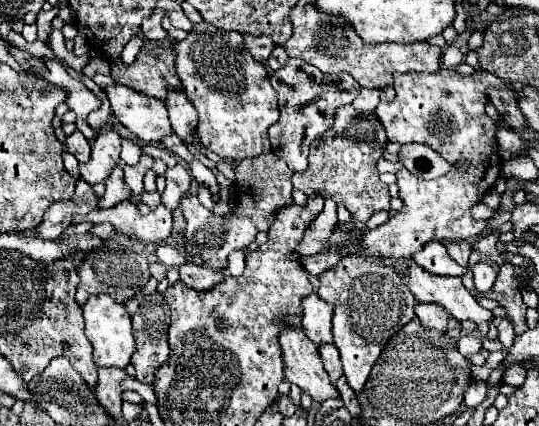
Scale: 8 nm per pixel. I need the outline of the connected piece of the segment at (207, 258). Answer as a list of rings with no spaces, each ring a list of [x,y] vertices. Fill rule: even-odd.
[[[268,151],[254,159],[242,159],[234,167],[236,173],[236,191],[238,191],[238,205],[234,207],[232,217],[216,217],[212,211],[202,209],[196,195],[188,195],[182,201],[184,217],[186,217],[186,233],[184,233],[184,251],[188,257],[200,257],[204,267],[218,271],[224,269],[228,263],[228,255],[236,249],[248,247],[260,231],[268,231],[276,211],[284,205],[292,205],[292,171],[276,153]]]

